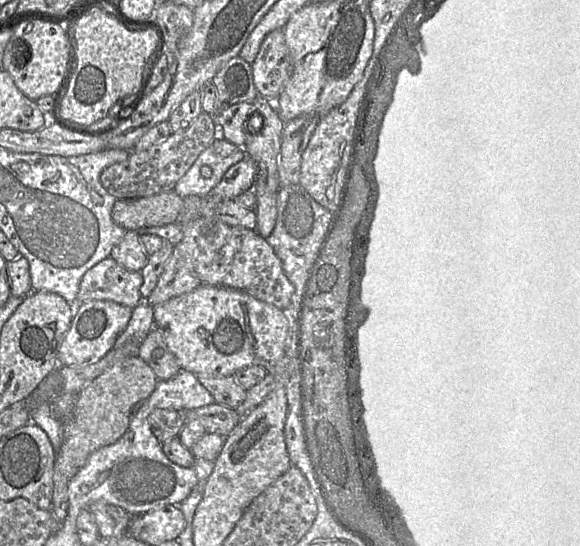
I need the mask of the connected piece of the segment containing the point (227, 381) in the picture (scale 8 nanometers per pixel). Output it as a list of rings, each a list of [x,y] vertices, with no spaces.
[[[195,374],[195,376],[213,396],[214,402],[236,410],[246,397],[246,389],[236,381],[234,375],[212,377]]]

